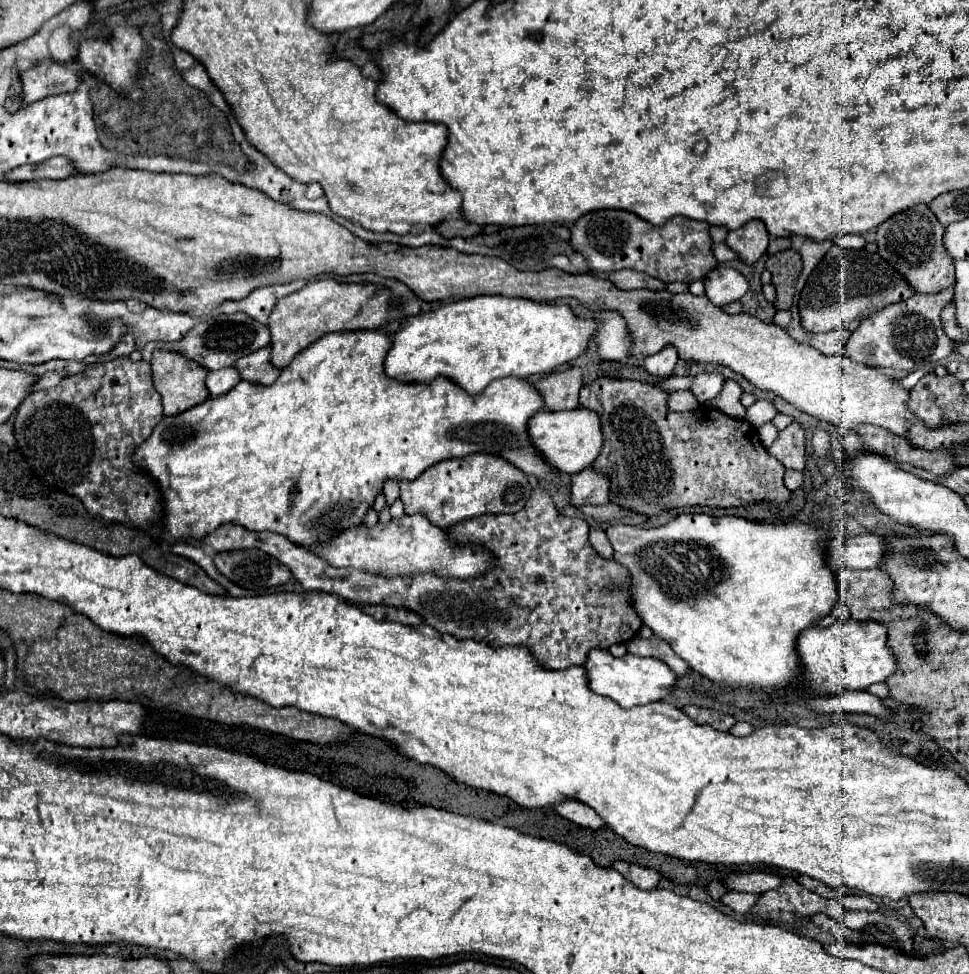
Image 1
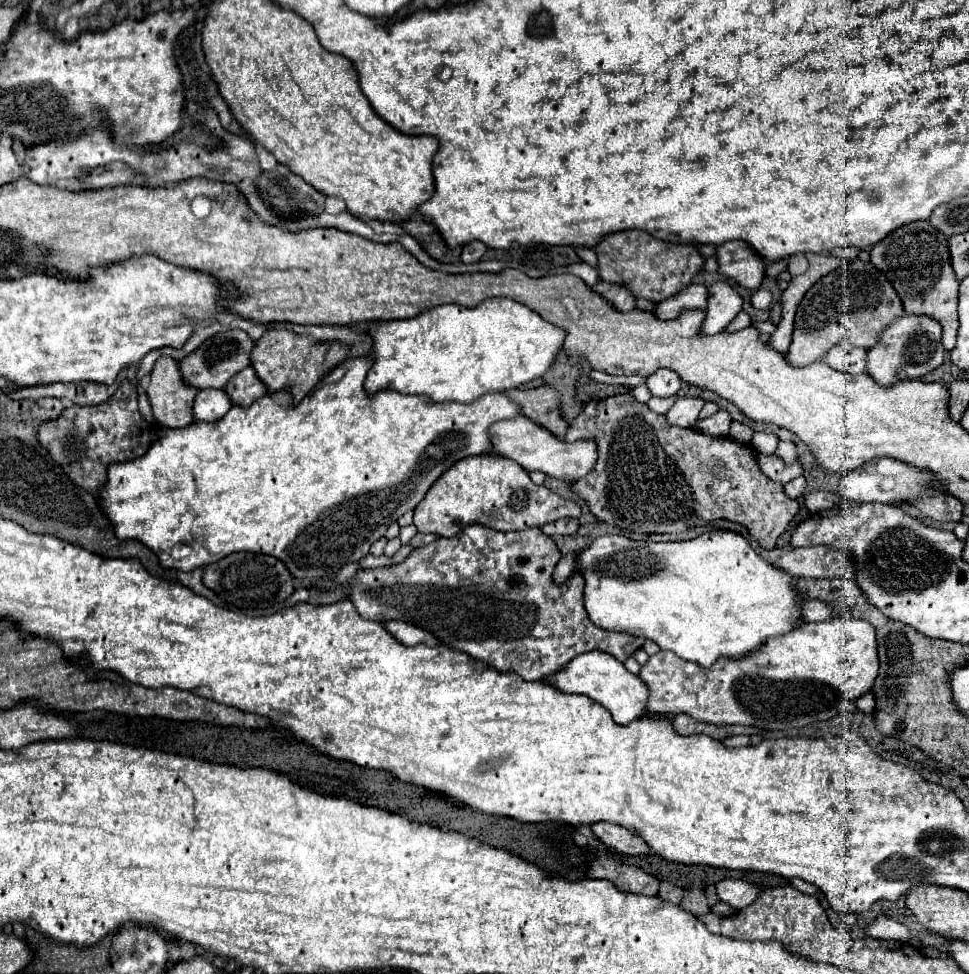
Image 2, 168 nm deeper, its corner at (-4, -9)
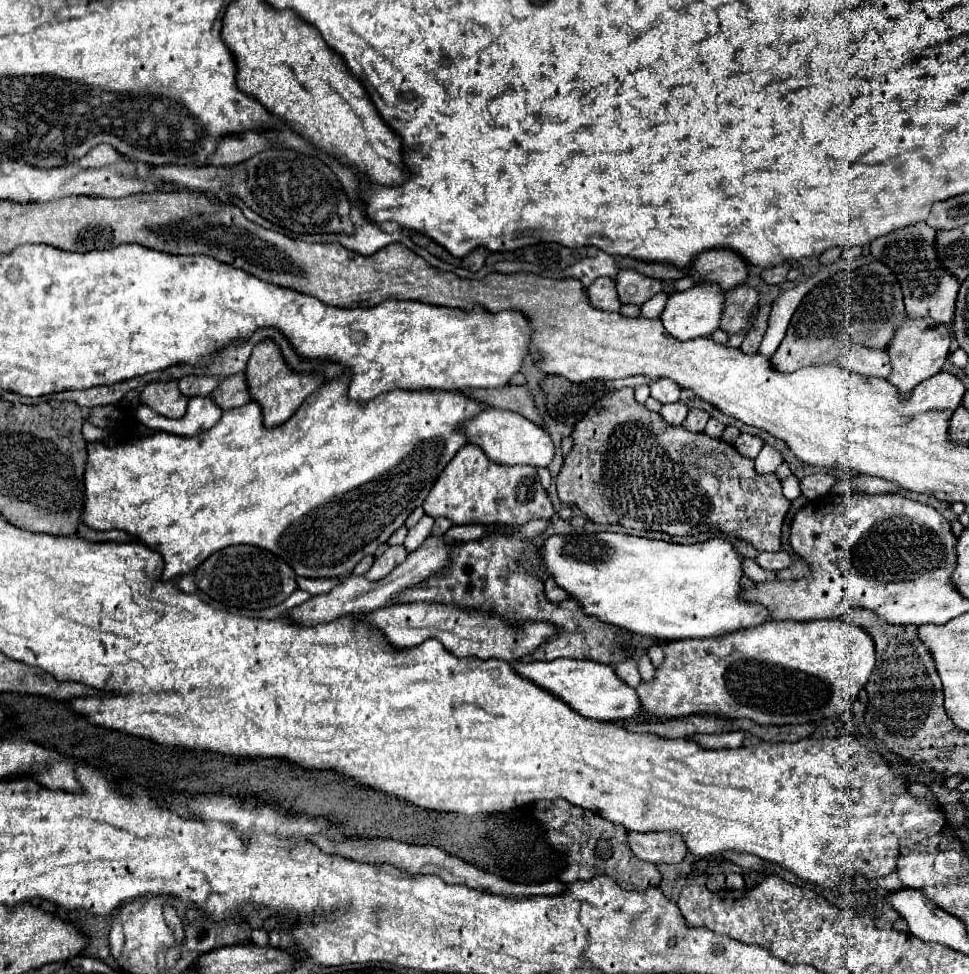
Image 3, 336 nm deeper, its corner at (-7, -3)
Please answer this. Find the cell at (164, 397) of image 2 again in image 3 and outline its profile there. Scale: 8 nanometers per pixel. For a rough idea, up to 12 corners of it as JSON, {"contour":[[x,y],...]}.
{"contour":[[177,381],[149,383],[141,403],[171,419],[183,417],[187,397]]}

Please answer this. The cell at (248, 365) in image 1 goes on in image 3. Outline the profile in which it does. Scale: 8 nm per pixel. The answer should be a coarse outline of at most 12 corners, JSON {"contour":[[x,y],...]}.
{"contour":[[245,373],[225,377],[209,397],[223,411],[249,403]]}

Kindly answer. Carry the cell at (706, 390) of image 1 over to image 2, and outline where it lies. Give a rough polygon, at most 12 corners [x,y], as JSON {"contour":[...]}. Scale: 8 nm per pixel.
{"contour":[[684,397],[666,413],[670,425],[696,427],[700,397]]}

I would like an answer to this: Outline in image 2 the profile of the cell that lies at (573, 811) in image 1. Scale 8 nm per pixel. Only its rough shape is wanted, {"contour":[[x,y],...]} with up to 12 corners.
{"contour":[[600,821],[590,829],[610,849],[648,855],[648,845],[620,825]]}

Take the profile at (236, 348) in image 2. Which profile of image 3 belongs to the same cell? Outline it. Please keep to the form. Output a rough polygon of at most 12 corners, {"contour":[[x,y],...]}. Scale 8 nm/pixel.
{"contour":[[189,375],[179,381],[185,397],[209,397],[219,377]]}

